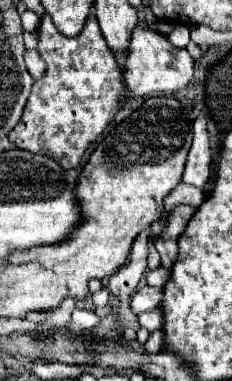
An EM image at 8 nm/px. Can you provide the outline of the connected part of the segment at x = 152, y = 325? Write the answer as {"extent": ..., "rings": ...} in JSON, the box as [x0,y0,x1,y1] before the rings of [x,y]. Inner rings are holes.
{"extent":[138,308,164,332],"rings":[[[154,308],[154,310],[150,310],[150,312],[140,314],[138,320],[140,320],[140,326],[148,328],[150,332],[154,332],[154,330],[158,330],[158,328],[164,326],[164,324],[162,324],[164,318],[162,318],[162,310],[160,310],[160,308]]]}

